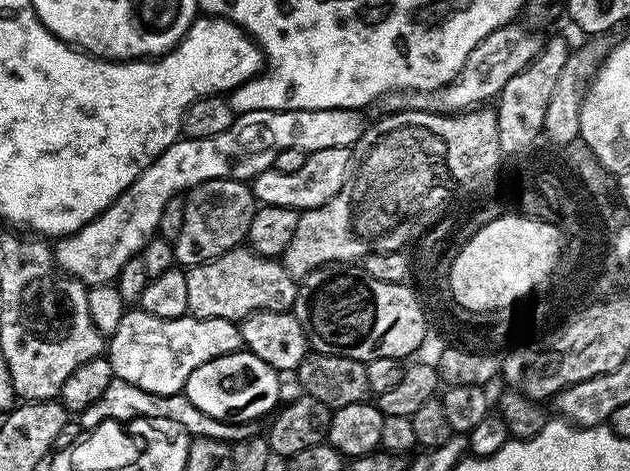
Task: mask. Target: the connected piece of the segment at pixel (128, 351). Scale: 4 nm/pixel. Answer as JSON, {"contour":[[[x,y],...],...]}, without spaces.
{"contour":[[[140,310],[126,311],[125,317],[119,322],[115,334],[107,340],[107,359],[113,367],[113,374],[117,380],[127,382],[144,392],[156,396],[176,396],[182,391],[187,378],[203,362],[225,356],[228,352],[238,351],[242,347],[241,329],[232,320],[223,318],[203,318],[186,314],[179,318],[155,318],[151,314]]]}

